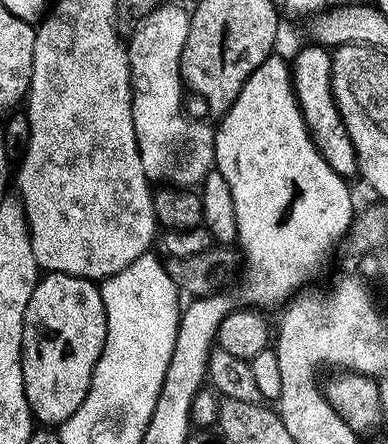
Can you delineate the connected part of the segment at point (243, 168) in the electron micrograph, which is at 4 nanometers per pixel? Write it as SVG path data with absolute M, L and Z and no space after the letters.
M279 54L269 56L258 70L254 70L254 74L250 74L250 78L246 78L246 86L242 86L238 98L234 98L234 106L230 106L226 115L219 117L215 134L214 168L230 186L234 214L238 214L238 248L243 263L244 260L248 263L244 289L240 292L244 300L241 301L251 302L260 310L269 310L275 304L291 301L303 284L315 278L316 271L335 250L336 243L347 237L354 215L352 196L344 185L347 184L345 177L338 175L316 149L292 84L289 61L283 60Z

